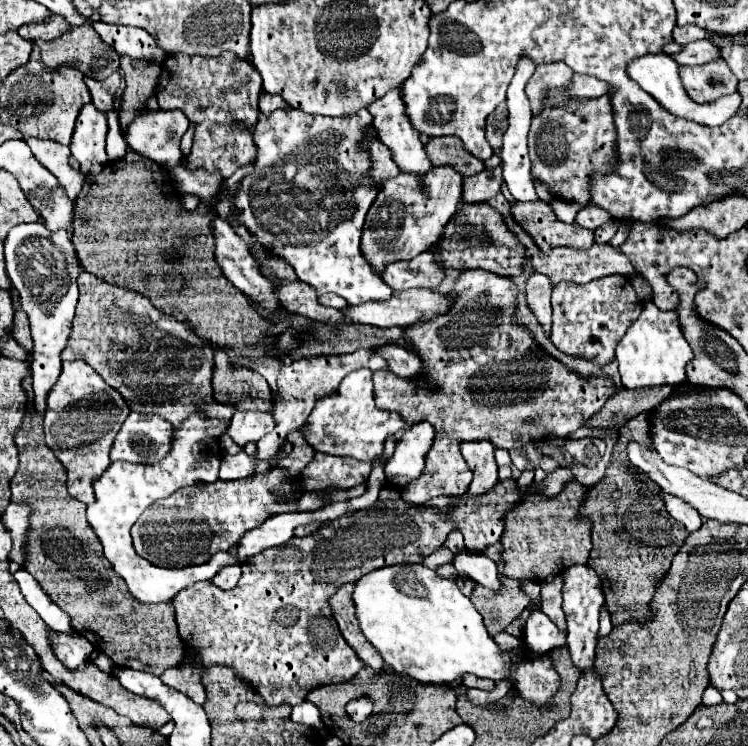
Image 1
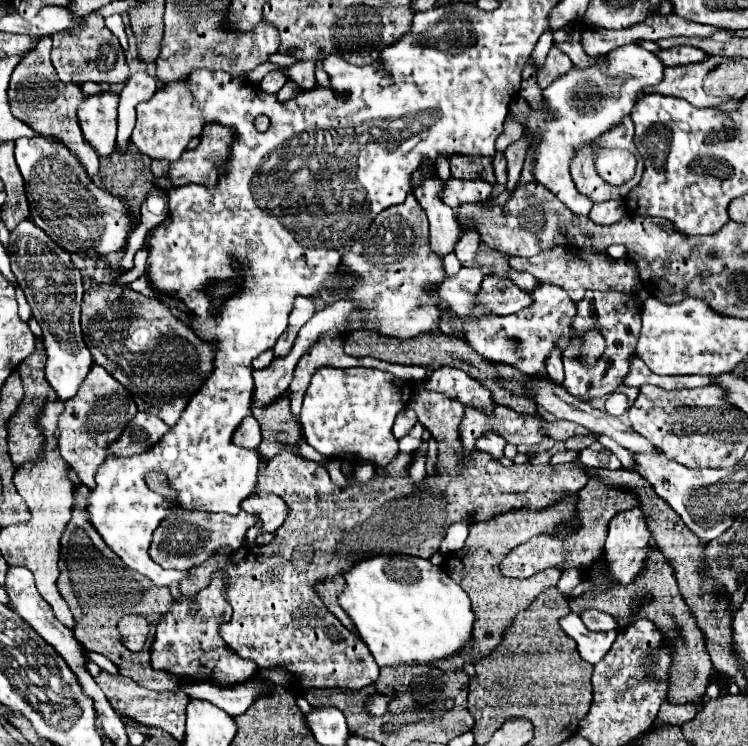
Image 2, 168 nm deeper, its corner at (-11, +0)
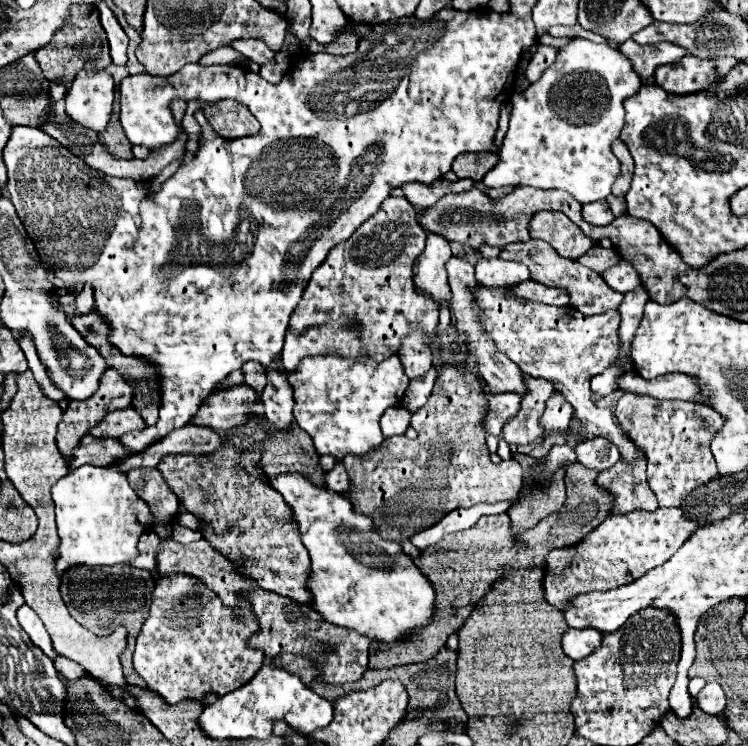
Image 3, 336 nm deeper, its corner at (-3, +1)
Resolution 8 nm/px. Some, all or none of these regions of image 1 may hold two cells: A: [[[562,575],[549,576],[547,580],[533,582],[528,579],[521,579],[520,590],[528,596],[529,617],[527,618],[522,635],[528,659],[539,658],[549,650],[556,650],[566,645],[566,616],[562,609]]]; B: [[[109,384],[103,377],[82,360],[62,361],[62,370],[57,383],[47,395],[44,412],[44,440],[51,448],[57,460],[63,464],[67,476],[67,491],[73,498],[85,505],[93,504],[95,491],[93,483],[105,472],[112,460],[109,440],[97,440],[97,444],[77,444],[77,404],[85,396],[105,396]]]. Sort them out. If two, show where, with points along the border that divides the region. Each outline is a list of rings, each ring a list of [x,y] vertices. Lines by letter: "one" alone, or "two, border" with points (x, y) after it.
A: two, border (539, 582), (540, 609), (565, 633)
B: one

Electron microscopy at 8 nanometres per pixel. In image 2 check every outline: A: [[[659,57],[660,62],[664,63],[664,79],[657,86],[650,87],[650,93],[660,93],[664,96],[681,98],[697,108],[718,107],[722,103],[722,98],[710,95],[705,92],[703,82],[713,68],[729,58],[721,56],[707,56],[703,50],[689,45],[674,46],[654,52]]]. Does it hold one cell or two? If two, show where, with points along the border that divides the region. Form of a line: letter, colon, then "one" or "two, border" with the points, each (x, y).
A: two, border (707, 56), (697, 62), (665, 67)

